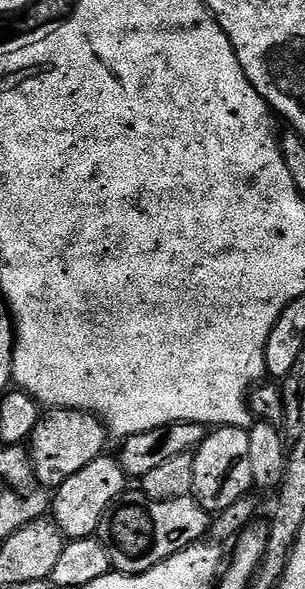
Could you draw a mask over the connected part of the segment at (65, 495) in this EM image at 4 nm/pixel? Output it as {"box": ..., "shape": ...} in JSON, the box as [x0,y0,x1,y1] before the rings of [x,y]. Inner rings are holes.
{"box":[50,455,126,541],"shape":[[[105,455],[94,459],[94,463],[86,463],[86,467],[82,467],[82,471],[78,471],[78,475],[70,475],[70,479],[66,479],[66,483],[55,486],[54,496],[50,501],[51,520],[55,521],[56,526],[64,532],[65,538],[77,541],[83,537],[93,536],[99,530],[110,503],[125,492],[126,485],[124,484],[126,484],[126,478],[120,462],[115,456]]]}

